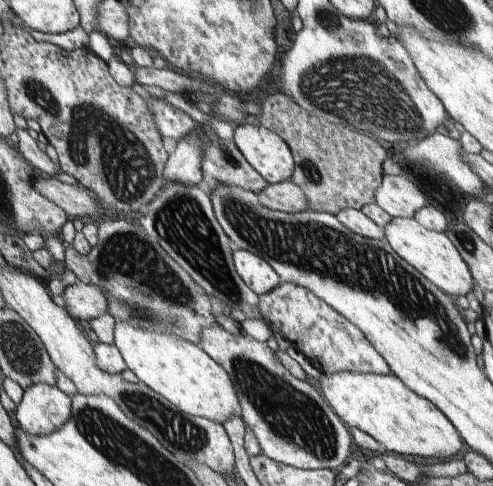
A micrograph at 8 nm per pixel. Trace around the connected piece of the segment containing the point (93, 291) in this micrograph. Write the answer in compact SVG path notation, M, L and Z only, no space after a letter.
M77 281L65 287L62 294L67 312L75 320L89 323L100 317L108 309L108 302L103 291L95 285Z

